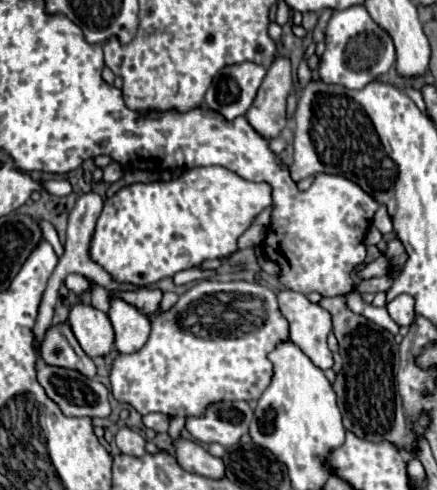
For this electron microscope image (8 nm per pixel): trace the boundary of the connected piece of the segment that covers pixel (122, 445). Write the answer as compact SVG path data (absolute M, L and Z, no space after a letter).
M124 427L116 433L116 445L124 455L130 455L130 457L142 457L146 453L146 449L144 449L146 439L128 427Z

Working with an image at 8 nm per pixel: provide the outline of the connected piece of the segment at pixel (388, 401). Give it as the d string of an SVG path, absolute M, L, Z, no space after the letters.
M322 297L320 307L330 311L332 315L332 325L334 325L334 335L338 339L338 353L342 357L342 371L336 375L336 381L332 383L332 389L338 397L338 409L342 413L342 423L344 429L354 433L356 437L380 443L380 441L390 441L396 449L406 449L408 453L414 455L414 433L410 433L410 425L404 417L402 411L402 399L398 393L398 383L396 383L396 373L398 373L398 343L394 341L394 335L364 315L358 315L348 309L346 297Z

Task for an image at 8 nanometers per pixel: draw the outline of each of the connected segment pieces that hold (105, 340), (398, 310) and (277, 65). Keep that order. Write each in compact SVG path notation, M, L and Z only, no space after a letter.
M76 305L70 309L68 323L84 349L88 357L106 357L112 351L114 345L114 329L110 325L110 319L106 313L86 307L86 305Z
M398 295L392 303L386 305L390 317L398 323L398 325L412 325L416 311L414 311L414 299L410 295Z
M280 57L270 65L258 95L246 113L248 123L260 137L268 141L280 137L282 129L286 127L286 97L290 89L290 61Z

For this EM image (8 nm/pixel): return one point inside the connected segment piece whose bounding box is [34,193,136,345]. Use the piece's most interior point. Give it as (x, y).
(81, 222)

